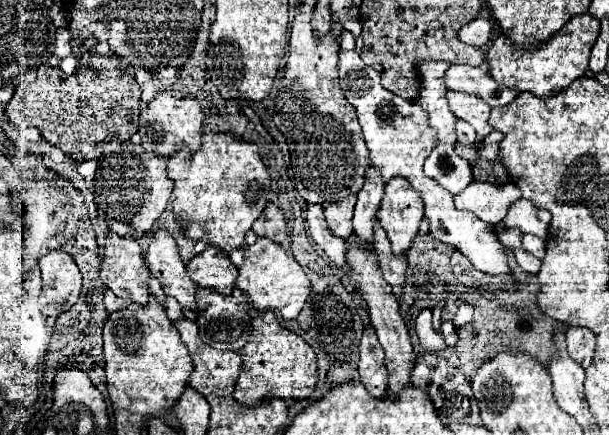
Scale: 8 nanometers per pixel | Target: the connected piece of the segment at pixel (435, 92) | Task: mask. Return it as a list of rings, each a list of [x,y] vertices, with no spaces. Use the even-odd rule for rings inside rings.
[[[425,59],[417,67],[419,71],[419,97],[417,105],[429,113],[429,125],[433,125],[437,133],[437,145],[457,145],[455,139],[455,115],[449,111],[445,93],[447,87],[443,83],[443,73],[449,67],[445,61],[431,61]]]

